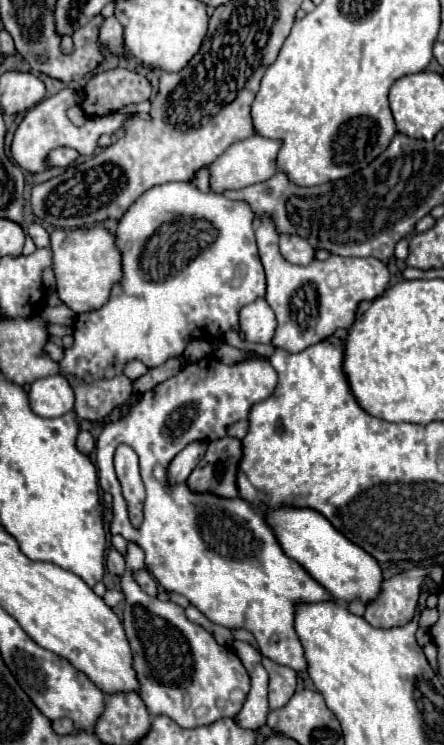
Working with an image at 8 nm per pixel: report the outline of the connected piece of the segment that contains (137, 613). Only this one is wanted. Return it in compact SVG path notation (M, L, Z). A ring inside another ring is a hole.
M128 542L126 570L120 576L120 586L122 586L124 602L126 602L122 622L124 622L128 642L132 646L132 652L134 652L134 668L140 680L140 696L144 704L148 706L148 712L154 716L168 716L182 728L206 726L220 718L236 718L236 714L242 710L244 700L236 700L232 694L242 692L242 696L246 696L250 690L250 676L244 664L232 652L232 648L218 644L208 630L204 630L200 624L190 622L182 606L174 602L160 602L158 598L148 596L134 578L134 574L140 570L144 570L144 552L136 542ZM200 708L204 708L204 714L198 714Z

